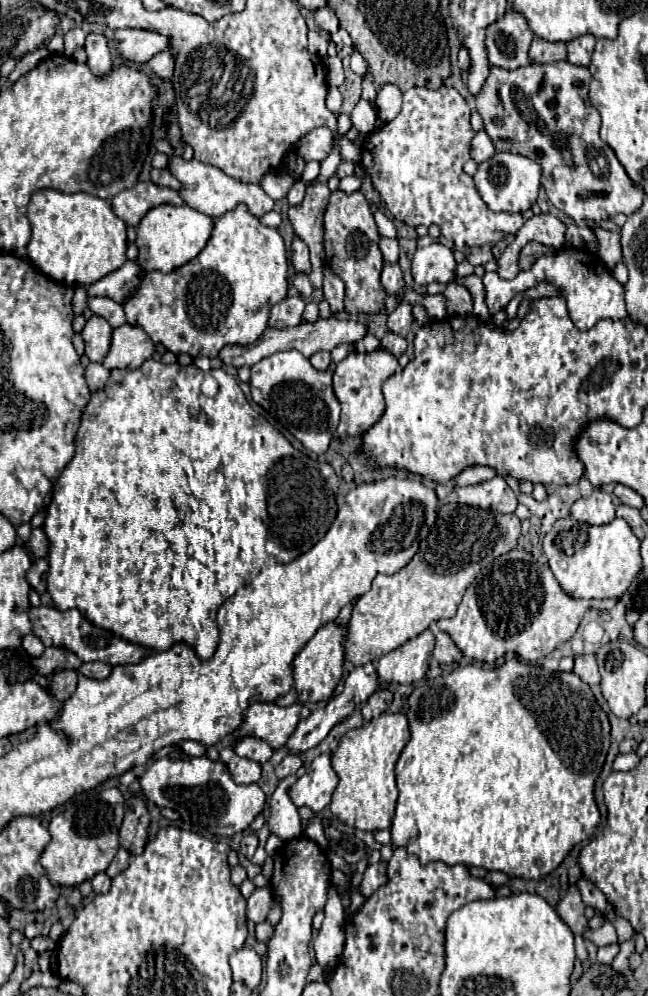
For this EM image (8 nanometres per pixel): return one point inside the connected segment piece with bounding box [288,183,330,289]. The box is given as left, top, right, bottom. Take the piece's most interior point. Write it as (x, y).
(307, 219)

